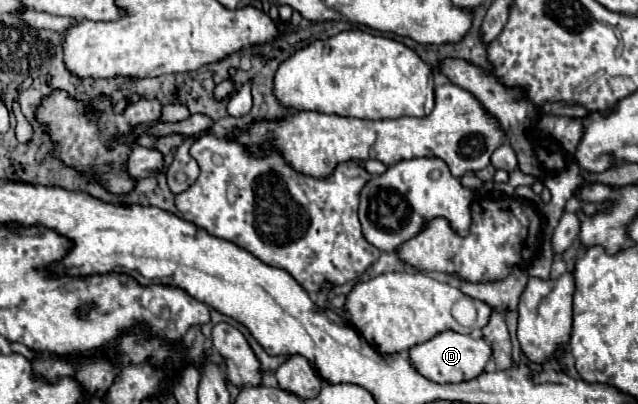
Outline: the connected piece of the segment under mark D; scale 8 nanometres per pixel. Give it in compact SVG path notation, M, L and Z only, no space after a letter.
M442 331L434 339L420 343L410 349L410 361L428 379L436 383L460 383L470 381L484 373L486 365L492 361L492 347L486 339L474 339L472 335L460 335L454 331Z

